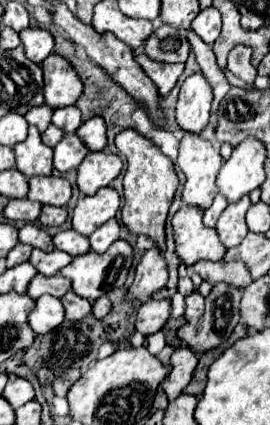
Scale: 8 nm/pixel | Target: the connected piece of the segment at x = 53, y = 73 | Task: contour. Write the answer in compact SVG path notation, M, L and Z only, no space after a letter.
M52 53L42 61L42 71L45 104L52 109L75 105L82 95L82 81L72 65L64 57Z

